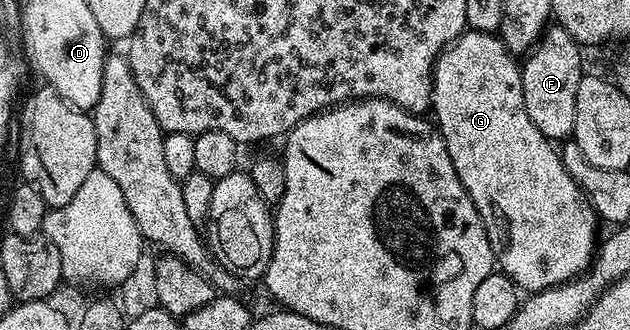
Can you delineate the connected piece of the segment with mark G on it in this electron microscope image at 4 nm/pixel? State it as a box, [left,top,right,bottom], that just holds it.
[430,29,598,292]

